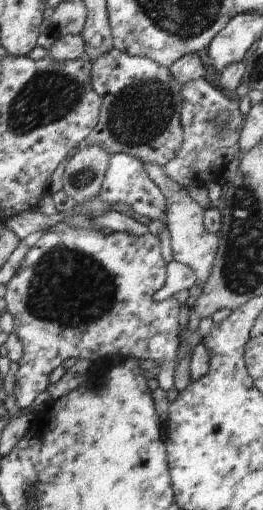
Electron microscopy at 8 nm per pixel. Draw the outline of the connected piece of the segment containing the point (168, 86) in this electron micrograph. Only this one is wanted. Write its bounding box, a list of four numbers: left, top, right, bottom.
[74,50,182,164]

